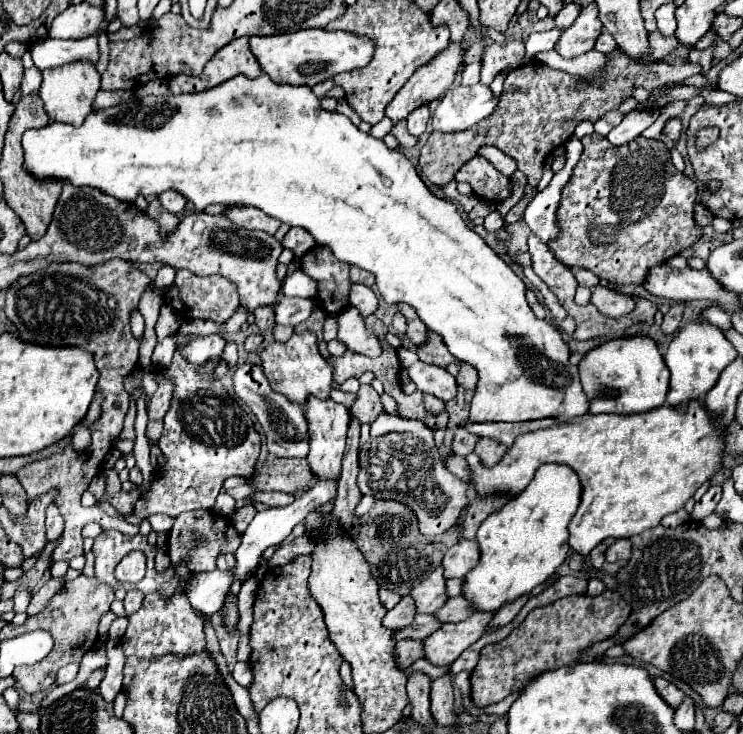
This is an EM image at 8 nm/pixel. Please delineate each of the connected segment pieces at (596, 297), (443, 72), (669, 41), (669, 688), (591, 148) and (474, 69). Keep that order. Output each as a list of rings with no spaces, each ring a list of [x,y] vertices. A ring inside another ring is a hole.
[[[596,285],[592,288],[592,298],[590,302],[606,316],[610,318],[620,318],[628,312],[634,310],[634,302],[626,294],[618,294],[606,286]]]
[[[464,40],[462,42],[450,42],[448,50],[436,54],[436,58],[432,58],[432,62],[428,62],[428,66],[420,66],[420,70],[416,70],[416,74],[412,74],[412,78],[406,82],[406,86],[398,90],[396,98],[392,98],[392,102],[386,108],[386,116],[392,118],[394,122],[398,122],[398,120],[406,118],[414,108],[418,108],[422,104],[430,104],[432,100],[442,98],[450,90],[450,86],[454,84],[458,68],[464,66],[466,48],[468,48],[468,44]]]
[[[658,30],[649,35],[649,43],[651,54],[645,60],[653,61],[662,60],[665,56],[668,56],[672,50],[676,50],[678,44],[680,44],[678,38],[674,38],[674,36],[662,36],[662,34],[658,34]]]
[[[654,678],[654,686],[658,690],[658,694],[672,706],[672,708],[678,708],[682,704],[682,700],[686,698],[686,694],[682,690],[678,690],[674,684],[670,684],[666,678]]]
[[[590,134],[582,138],[582,144],[584,152],[572,170],[572,178],[562,190],[558,206],[558,224],[562,234],[554,244],[550,244],[550,248],[568,268],[586,268],[616,284],[642,284],[652,266],[664,264],[668,258],[690,248],[702,236],[702,228],[698,228],[694,220],[694,204],[698,196],[696,184],[674,168],[670,150],[662,140],[638,136],[628,144],[612,146],[608,138]]]
[[[474,62],[465,66],[462,73],[461,84],[463,86],[472,86],[480,81],[481,62]]]

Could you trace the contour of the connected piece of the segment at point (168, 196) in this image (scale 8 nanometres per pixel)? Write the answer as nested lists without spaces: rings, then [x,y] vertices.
[[[166,190],[164,194],[160,194],[160,196],[158,196],[158,200],[160,200],[160,204],[162,204],[168,212],[172,212],[172,214],[182,212],[182,210],[184,210],[184,206],[186,206],[186,198],[184,198],[182,194],[172,192],[172,190]]]

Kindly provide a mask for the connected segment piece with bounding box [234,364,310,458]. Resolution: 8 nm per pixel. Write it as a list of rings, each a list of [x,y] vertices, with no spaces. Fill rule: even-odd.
[[[242,364],[234,370],[234,392],[240,400],[244,400],[250,410],[256,414],[258,422],[262,424],[266,432],[266,446],[270,454],[282,456],[282,458],[304,458],[308,454],[308,424],[304,418],[302,406],[296,406],[296,402],[288,402],[284,394],[278,394],[270,388],[270,384],[264,378],[264,370],[256,364]]]

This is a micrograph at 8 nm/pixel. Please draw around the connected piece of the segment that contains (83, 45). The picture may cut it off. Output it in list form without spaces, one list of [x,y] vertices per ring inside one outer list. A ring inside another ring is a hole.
[[[90,36],[86,40],[54,40],[46,38],[32,48],[32,58],[38,70],[46,68],[56,68],[68,62],[78,62],[86,60],[96,64],[100,60],[100,50],[98,50],[98,38]]]

